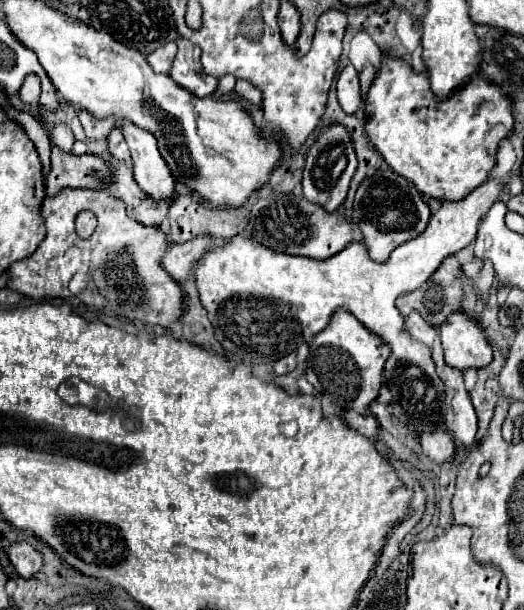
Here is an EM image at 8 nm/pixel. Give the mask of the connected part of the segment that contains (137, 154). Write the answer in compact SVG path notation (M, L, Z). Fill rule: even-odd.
M120 120L120 128L132 152L134 178L138 186L156 202L172 202L176 198L176 180L158 152L156 138L128 120Z

